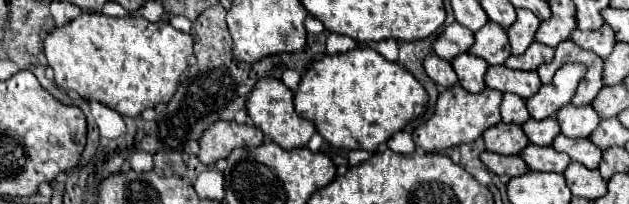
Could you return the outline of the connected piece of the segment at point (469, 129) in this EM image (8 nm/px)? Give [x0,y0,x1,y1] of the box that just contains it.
[413,84,503,152]

